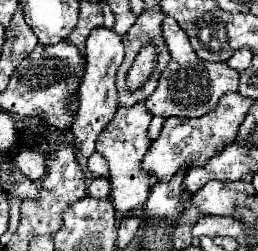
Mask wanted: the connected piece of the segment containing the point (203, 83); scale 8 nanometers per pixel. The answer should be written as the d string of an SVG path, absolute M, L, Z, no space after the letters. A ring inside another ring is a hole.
M165 17L161 29L163 29L165 45L167 45L167 51L171 53L171 59L159 77L157 89L145 101L147 111L153 117L163 117L163 119L169 119L169 117L183 117L183 119L201 117L201 115L213 111L217 107L217 101L225 93L237 91L239 73L235 69L231 69L227 63L199 61L199 57L191 49L187 35L183 33L183 29L177 25L177 21L173 17Z

